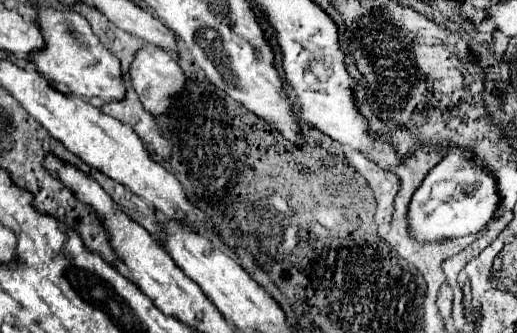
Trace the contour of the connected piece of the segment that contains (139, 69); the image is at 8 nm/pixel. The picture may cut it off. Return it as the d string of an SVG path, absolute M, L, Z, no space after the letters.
M144 45L144 49L136 55L134 63L130 65L130 77L132 77L134 91L138 93L144 109L150 111L156 117L164 115L164 113L168 113L172 109L174 99L184 91L184 85L188 83L184 71L172 59L172 55L166 53L164 49L154 47L154 45Z

